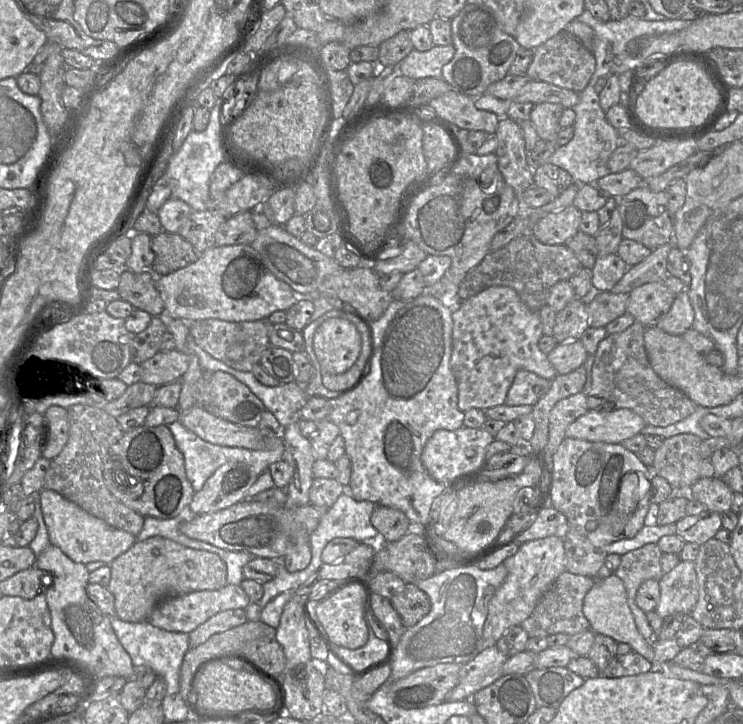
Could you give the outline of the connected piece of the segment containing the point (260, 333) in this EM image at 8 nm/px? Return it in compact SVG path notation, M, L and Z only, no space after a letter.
M268 318L243 322L204 319L190 322L189 333L195 343L213 358L238 371L252 371L259 364L263 352L271 345L269 335L272 325Z

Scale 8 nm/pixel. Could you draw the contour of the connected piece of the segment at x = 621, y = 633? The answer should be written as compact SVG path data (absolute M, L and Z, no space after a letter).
M613 573L604 579L595 580L594 585L584 598L583 613L596 634L609 636L618 643L626 643L632 651L653 662L655 655L652 641L646 640L639 632L627 600L627 591L623 581Z

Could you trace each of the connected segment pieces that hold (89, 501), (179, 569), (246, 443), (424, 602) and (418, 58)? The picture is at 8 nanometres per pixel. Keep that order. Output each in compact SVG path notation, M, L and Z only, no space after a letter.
M75 404L67 412L68 441L60 454L50 460L43 489L56 491L108 525L137 536L143 527L144 517L118 501L106 488L103 478L104 457L124 434L117 419L97 405Z
M160 536L136 541L109 567L111 578L107 589L114 596L115 614L132 623L147 621L155 606L166 597L218 590L228 584L226 564L217 554L192 549Z
M199 406L179 410L179 420L183 426L206 442L250 450L266 449L266 438L258 428L234 424Z
M406 583L401 592L391 597L390 603L401 617L405 628L417 624L431 609L429 596L414 583Z
M436 46L421 52L413 49L400 63L402 76L414 80L423 78L442 78L442 68L454 56L454 46Z

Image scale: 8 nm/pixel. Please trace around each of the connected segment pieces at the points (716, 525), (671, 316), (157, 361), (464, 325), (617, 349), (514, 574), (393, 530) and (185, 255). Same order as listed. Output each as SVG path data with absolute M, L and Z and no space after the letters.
M707 509L699 515L687 514L675 523L676 534L685 543L702 545L722 528L721 515Z
M687 289L677 294L667 314L656 325L671 335L682 335L692 327L694 310L692 308Z
M177 349L159 351L152 358L140 364L142 381L156 387L180 381L189 366L189 358Z
M486 288L453 308L452 320L450 367L457 381L458 407L462 412L504 404L519 370L533 372L550 381L558 374L538 347L543 335L539 312L529 309L514 289Z
M635 321L625 331L607 335L598 345L592 366L592 385L587 394L589 410L612 411L629 409L638 414L646 425L667 427L679 422L696 409L697 404L684 393L663 381L652 369L644 346L644 331L646 327Z
M549 536L525 542L503 564L507 568L507 576L489 601L483 626L486 647L495 644L508 629L526 620L542 595L566 570L563 538Z
M377 506L370 521L386 542L395 542L414 528L404 512L387 506Z
M161 231L151 238L155 258L150 270L160 275L170 274L194 263L199 253L178 233Z

